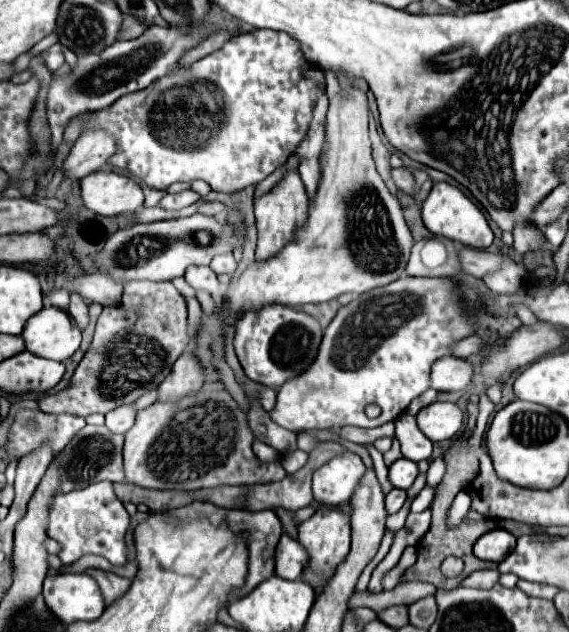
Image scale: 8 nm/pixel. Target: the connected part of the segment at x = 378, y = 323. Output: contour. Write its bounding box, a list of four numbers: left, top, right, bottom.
[271,276,475,432]

